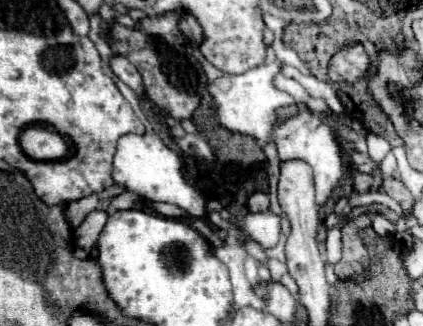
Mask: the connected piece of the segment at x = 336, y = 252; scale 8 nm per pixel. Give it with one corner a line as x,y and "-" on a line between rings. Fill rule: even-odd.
340,228
328,229
325,240
327,261
330,264
337,263
342,257
342,232

